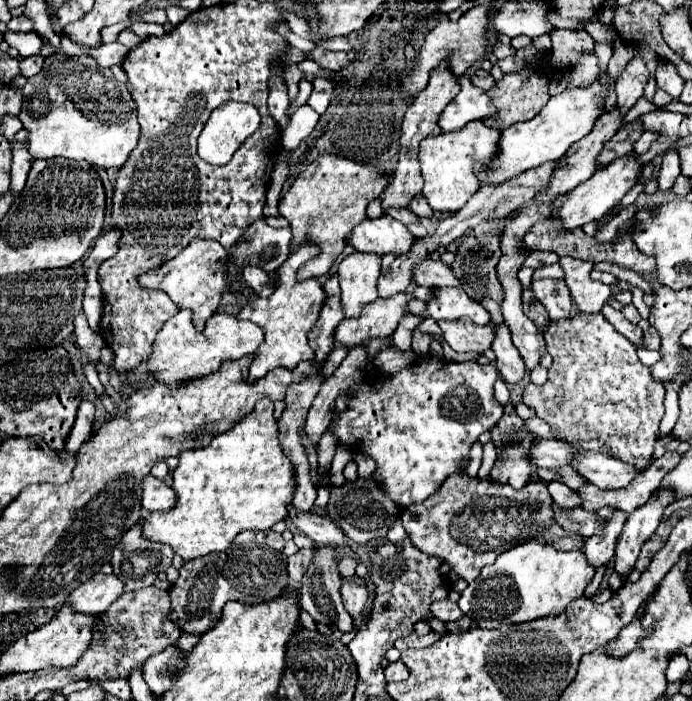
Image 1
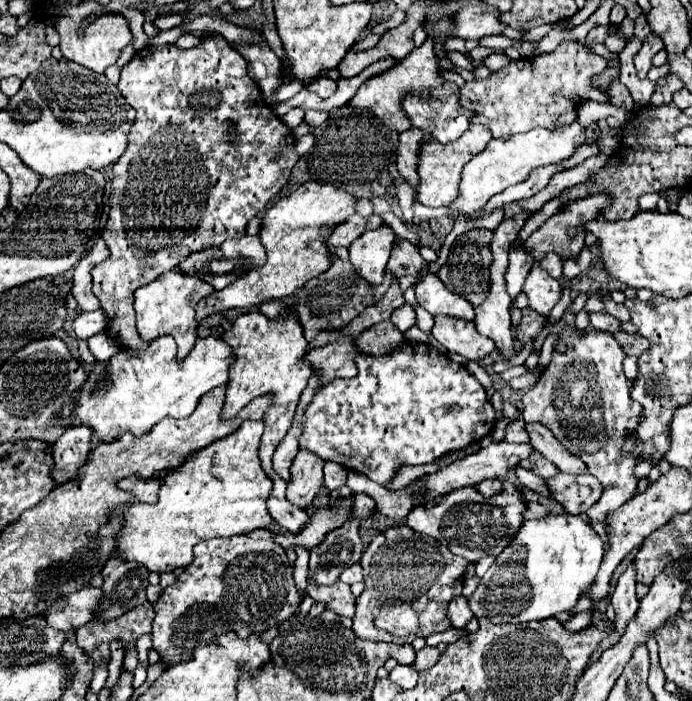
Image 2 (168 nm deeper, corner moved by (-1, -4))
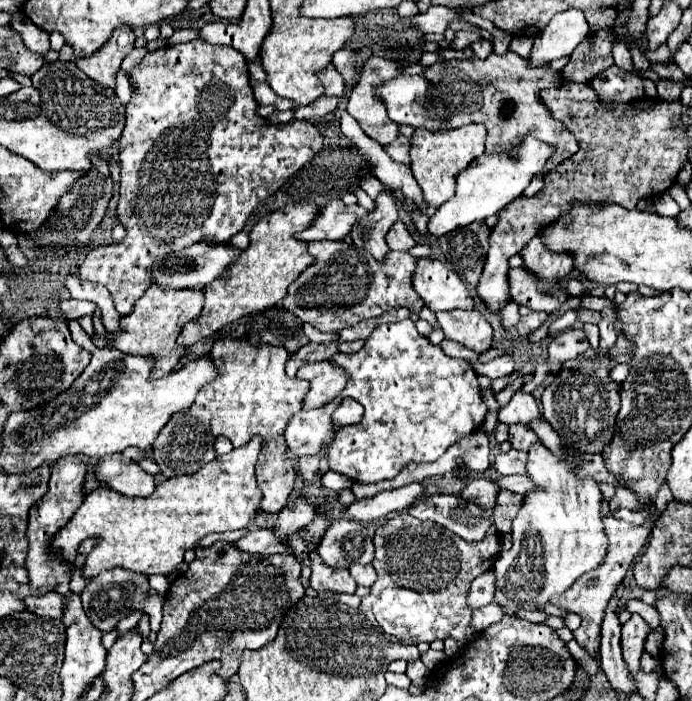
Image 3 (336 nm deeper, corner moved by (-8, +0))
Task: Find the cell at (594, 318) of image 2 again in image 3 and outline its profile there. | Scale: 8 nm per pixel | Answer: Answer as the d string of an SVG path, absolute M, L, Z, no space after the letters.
M577 307L577 321L579 323L599 323L601 315L597 311L589 311L589 309L583 309L583 307Z

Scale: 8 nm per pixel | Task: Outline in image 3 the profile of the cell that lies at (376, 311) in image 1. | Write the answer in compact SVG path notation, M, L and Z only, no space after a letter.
M331 361L307 363L297 371L299 379L309 381L309 393L303 399L303 409L317 409L333 401L345 387L347 377L339 367L331 367Z

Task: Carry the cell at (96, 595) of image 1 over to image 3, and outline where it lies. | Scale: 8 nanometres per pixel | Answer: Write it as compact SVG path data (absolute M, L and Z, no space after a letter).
M49 591L49 593L43 593L43 595L27 597L25 607L27 607L27 611L31 611L39 617L61 619L61 615L63 615L63 597L55 595L55 591Z

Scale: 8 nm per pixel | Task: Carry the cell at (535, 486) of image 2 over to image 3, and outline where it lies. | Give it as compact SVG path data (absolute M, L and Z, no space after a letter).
M511 449L507 453L499 453L495 457L493 467L501 475L525 475L525 461L527 461L527 453L525 451Z

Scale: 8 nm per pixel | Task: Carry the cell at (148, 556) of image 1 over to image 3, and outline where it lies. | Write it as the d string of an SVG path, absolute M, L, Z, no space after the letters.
M117 567L117 569L103 571L97 577L93 577L89 581L89 585L85 587L85 591L81 593L81 601L83 601L83 609L85 609L87 617L99 631L115 629L117 621L123 619L131 609L137 607L137 609L149 613L150 628L158 633L161 624L161 607L163 607L165 599L161 595L149 595L149 581L145 575L135 575L131 571L123 571L121 567Z

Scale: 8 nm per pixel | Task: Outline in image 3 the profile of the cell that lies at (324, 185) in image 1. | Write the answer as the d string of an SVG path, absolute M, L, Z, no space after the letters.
M299 203L287 205L261 217L249 233L249 247L239 255L239 259L229 267L225 275L217 277L213 283L203 287L203 311L197 319L189 321L183 327L183 335L179 337L177 345L191 347L199 339L223 329L227 323L257 311L265 311L273 307L277 301L281 301L283 295L287 295L287 287L297 279L299 273L303 273L311 265L307 243L297 241L293 235L297 231L303 231L303 227L307 227L307 223L315 219L315 211L319 211L317 205Z

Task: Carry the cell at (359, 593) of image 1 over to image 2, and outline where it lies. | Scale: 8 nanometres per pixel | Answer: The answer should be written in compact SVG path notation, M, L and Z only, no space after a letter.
M336 581L330 587L320 587L316 583L310 583L306 593L314 599L314 601L322 601L326 603L326 609L332 613L338 613L342 617L352 619L354 617L354 601L356 597L352 595L350 587L342 581Z

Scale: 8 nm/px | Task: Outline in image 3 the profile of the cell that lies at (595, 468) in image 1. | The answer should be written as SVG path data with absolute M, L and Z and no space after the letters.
M517 389L513 393L509 405L499 411L499 419L507 425L513 425L513 423L529 425L529 421L533 421L535 417L539 417L537 401L531 393L525 393L523 389Z

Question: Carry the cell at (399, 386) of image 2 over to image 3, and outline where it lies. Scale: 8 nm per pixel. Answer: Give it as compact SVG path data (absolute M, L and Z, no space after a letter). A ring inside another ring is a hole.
M411 319L379 325L359 353L335 353L331 357L331 363L345 369L345 373L349 375L343 395L327 403L327 407L315 411L299 411L297 415L293 415L285 429L285 443L293 457L315 455L327 445L327 461L331 471L341 473L355 483L377 483L383 479L393 479L411 461L435 461L449 449L449 445L457 443L471 431L477 431L485 419L487 407L479 397L479 383L475 373L471 371L471 365L463 359L447 357L441 347L431 345L427 337L417 333ZM345 397L359 401L365 407L365 415L361 423L343 427L333 433L331 413Z

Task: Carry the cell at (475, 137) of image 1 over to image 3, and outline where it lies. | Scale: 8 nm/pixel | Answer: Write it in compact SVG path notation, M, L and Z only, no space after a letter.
M465 125L459 129L415 129L411 137L411 169L427 205L439 207L455 193L455 175L485 151L485 127Z

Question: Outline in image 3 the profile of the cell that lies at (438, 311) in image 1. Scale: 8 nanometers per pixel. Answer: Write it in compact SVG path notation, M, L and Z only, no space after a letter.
M431 257L417 259L413 287L431 311L473 309L471 293L461 277Z

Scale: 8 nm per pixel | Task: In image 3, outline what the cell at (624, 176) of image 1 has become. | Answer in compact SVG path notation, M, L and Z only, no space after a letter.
M541 237L531 239L519 251L519 255L523 257L523 267L539 281L537 289L543 293L549 293L549 289L555 287L561 279L565 279L569 275L569 271L573 269L571 255L547 251L543 247Z

